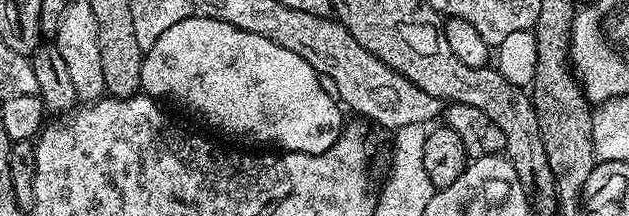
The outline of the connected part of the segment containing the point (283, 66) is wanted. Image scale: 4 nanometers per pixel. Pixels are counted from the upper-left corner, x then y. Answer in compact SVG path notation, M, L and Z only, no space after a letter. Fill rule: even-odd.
M193 16L174 24L168 28L162 36L158 36L154 46L146 51L144 63L142 64L142 84L141 91L147 97L157 100L163 100L165 103L177 102L184 110L189 110L192 114L197 114L204 122L209 122L216 130L221 130L224 134L233 134L236 138L253 138L256 142L273 142L273 147L283 148L288 152L297 154L320 154L326 148L330 148L340 139L341 133L346 125L346 119L340 115L342 106L340 102L335 102L326 96L325 89L319 83L320 75L316 73L315 68L306 64L302 56L297 56L295 52L290 52L290 48L282 48L282 44L274 44L274 40L266 40L266 36L258 36L254 32L246 32L234 24L226 24L217 18L205 18L203 16ZM324 129L326 133L321 136L319 130Z

